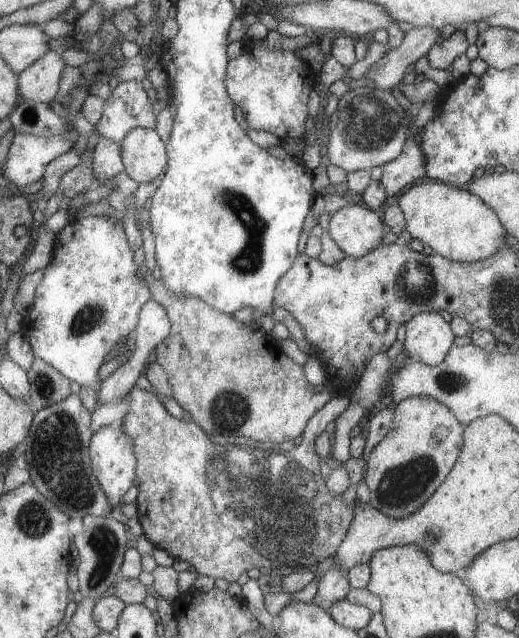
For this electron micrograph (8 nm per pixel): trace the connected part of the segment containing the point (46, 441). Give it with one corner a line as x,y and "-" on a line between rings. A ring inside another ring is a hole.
70,393
61,401
35,411
33,424
29,426
29,434
20,446
20,449
25,452
25,458
28,462
27,470
31,483
65,515
70,515
70,518
84,518
89,515
104,517
112,508
109,499
106,498
105,491
102,490
97,477
93,474
92,466
90,466
88,445
93,433
88,427
89,424
89,410
82,406
79,395

